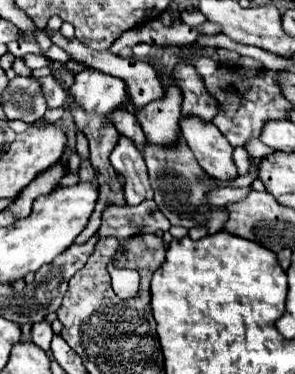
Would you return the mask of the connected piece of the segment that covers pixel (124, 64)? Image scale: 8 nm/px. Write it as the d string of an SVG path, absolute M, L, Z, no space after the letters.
M55 33L55 35L51 37L51 41L57 43L61 49L65 49L65 51L71 55L73 61L85 63L87 67L93 67L93 69L103 71L103 73L109 71L109 75L115 75L115 77L123 79L123 81L127 83L127 91L129 91L129 95L131 95L131 113L133 113L133 115L135 115L143 105L147 105L149 101L155 101L155 99L161 99L161 97L163 97L163 87L161 87L161 81L159 81L159 77L157 77L157 71L155 71L149 63L139 61L139 59L133 59L133 57L131 57L131 59L123 59L123 57L119 57L119 55L113 55L111 51L91 51L89 47L81 45L77 39L65 41L59 33Z

